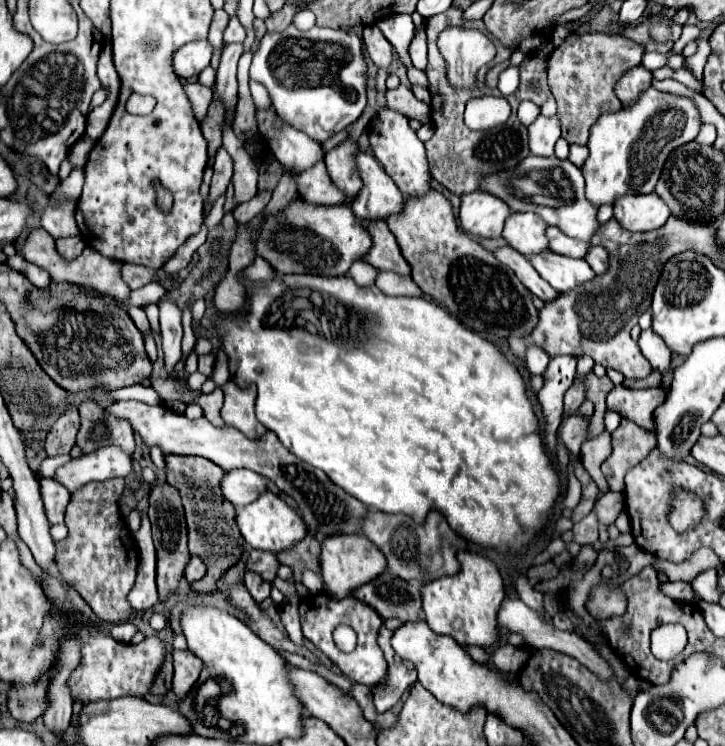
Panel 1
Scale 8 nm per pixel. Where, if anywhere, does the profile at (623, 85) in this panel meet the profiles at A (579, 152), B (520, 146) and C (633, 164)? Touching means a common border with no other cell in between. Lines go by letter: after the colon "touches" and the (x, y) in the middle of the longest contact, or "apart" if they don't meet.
A: apart
B: apart
C: touches (638, 97)

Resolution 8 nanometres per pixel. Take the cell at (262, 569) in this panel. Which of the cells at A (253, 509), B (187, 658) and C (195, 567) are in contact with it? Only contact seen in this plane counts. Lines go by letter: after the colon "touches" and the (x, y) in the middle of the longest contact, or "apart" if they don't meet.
A: touches (264, 550)
B: apart
C: apart

